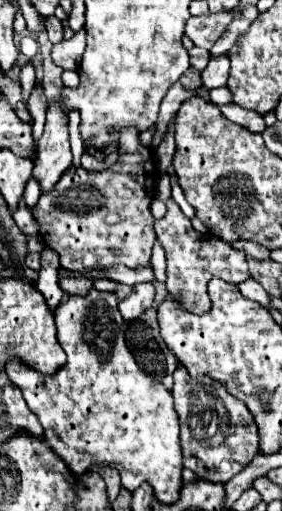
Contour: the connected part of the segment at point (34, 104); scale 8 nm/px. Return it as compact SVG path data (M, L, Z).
M35 87L35 91L31 93L31 99L27 103L27 109L33 117L33 135L35 139L39 139L39 135L43 133L43 125L45 125L45 105L47 105L47 99L43 95L43 89Z

